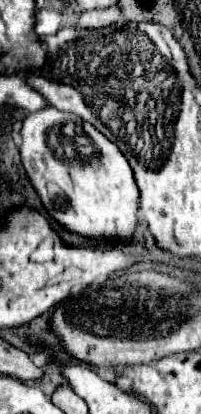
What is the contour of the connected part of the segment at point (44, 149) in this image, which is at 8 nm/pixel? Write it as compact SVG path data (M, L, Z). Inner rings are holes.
M45 106L31 112L21 128L21 162L45 210L69 232L85 238L129 240L137 226L139 188L123 152L93 124Z

